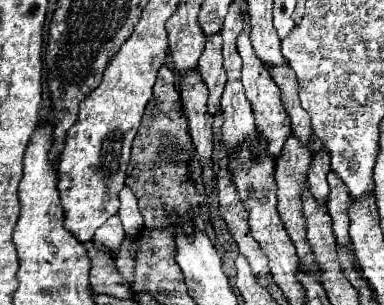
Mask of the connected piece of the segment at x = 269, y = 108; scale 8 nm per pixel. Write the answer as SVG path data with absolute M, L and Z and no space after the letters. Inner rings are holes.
M245 16L245 28L243 32L237 36L237 52L239 56L243 58L243 88L245 88L245 94L247 94L247 100L251 102L253 106L253 114L255 114L255 120L257 120L257 130L259 134L263 134L269 142L269 148L267 152L277 158L277 154L281 152L287 136L291 134L291 120L281 104L281 92L277 88L277 84L273 82L273 78L269 76L267 68L263 66L263 62L255 56L255 50L251 46L251 40L249 40L249 32L251 32L251 26L249 26L249 16Z

